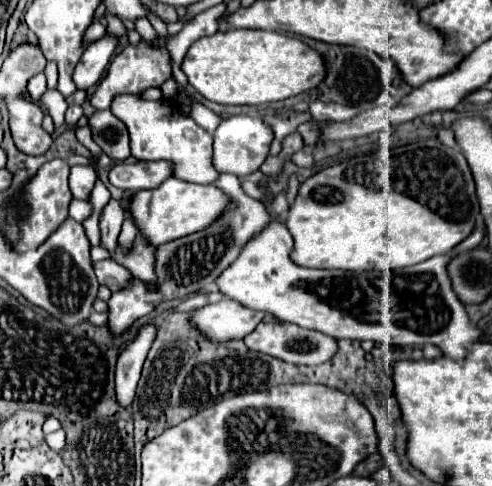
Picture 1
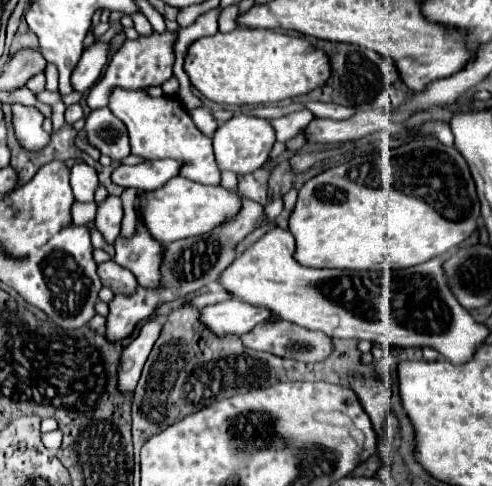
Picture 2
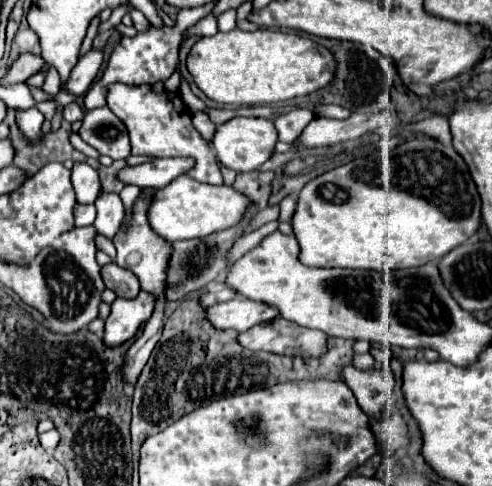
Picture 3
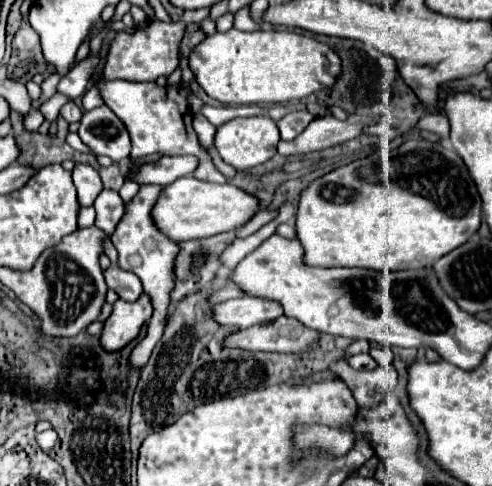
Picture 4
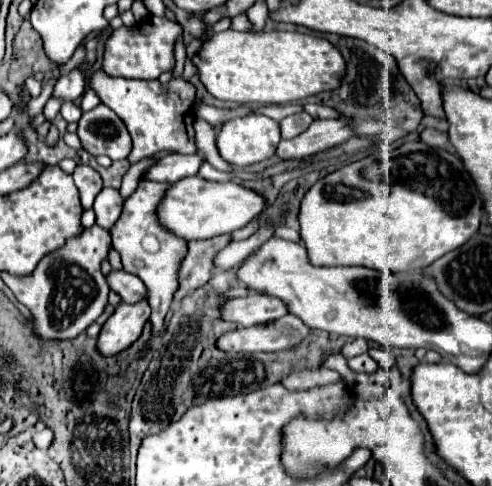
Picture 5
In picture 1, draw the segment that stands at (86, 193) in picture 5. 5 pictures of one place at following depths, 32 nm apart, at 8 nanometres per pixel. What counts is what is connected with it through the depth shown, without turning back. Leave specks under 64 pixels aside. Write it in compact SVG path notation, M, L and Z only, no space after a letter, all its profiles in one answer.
M72 166L70 168L70 190L74 198L88 200L88 194L96 182L96 172L92 166Z

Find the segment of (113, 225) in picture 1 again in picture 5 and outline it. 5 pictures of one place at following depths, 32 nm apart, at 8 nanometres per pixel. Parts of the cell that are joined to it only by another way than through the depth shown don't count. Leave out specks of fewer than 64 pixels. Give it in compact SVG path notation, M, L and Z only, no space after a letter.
M104 188L96 200L94 200L94 212L96 212L96 224L102 226L104 230L112 230L112 224L116 224L116 220L120 218L122 212L122 196L118 190L114 188Z

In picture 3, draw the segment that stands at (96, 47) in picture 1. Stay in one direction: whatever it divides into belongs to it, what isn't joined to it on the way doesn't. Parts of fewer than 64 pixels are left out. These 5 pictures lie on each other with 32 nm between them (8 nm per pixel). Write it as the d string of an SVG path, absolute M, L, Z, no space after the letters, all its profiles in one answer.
M92 48L90 52L86 52L78 64L74 66L70 78L68 78L68 92L76 94L76 96L84 96L86 90L90 88L90 84L96 80L100 68L104 64L104 50L102 48Z

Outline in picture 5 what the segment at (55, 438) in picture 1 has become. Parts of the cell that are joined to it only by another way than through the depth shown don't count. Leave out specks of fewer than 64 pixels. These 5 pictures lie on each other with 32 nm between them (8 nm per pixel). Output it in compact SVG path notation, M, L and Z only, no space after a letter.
M48 428L40 432L37 432L33 436L33 442L35 446L42 450L47 450L51 445L53 439L54 439L54 433Z

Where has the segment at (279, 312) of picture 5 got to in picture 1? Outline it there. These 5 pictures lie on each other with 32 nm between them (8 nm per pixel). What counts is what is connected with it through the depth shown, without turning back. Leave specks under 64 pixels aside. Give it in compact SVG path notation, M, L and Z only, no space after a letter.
M220 300L190 312L190 324L212 344L224 344L232 340L242 340L252 332L258 322L264 318L264 312L248 310L232 300Z

